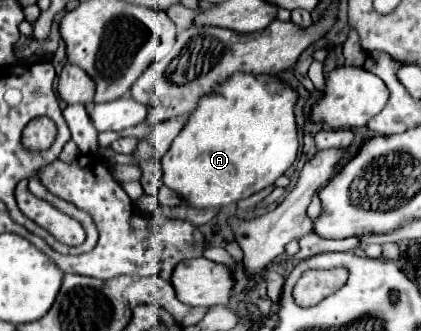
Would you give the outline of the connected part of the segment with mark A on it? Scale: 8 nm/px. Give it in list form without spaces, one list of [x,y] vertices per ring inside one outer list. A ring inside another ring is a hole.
[[[236,74],[218,84],[214,92],[198,102],[194,112],[186,118],[184,128],[174,138],[170,150],[162,158],[164,184],[178,192],[188,204],[198,208],[228,206],[266,186],[272,186],[296,160],[298,154],[298,130],[294,108],[298,102],[298,92],[280,82],[276,76],[254,76]]]

